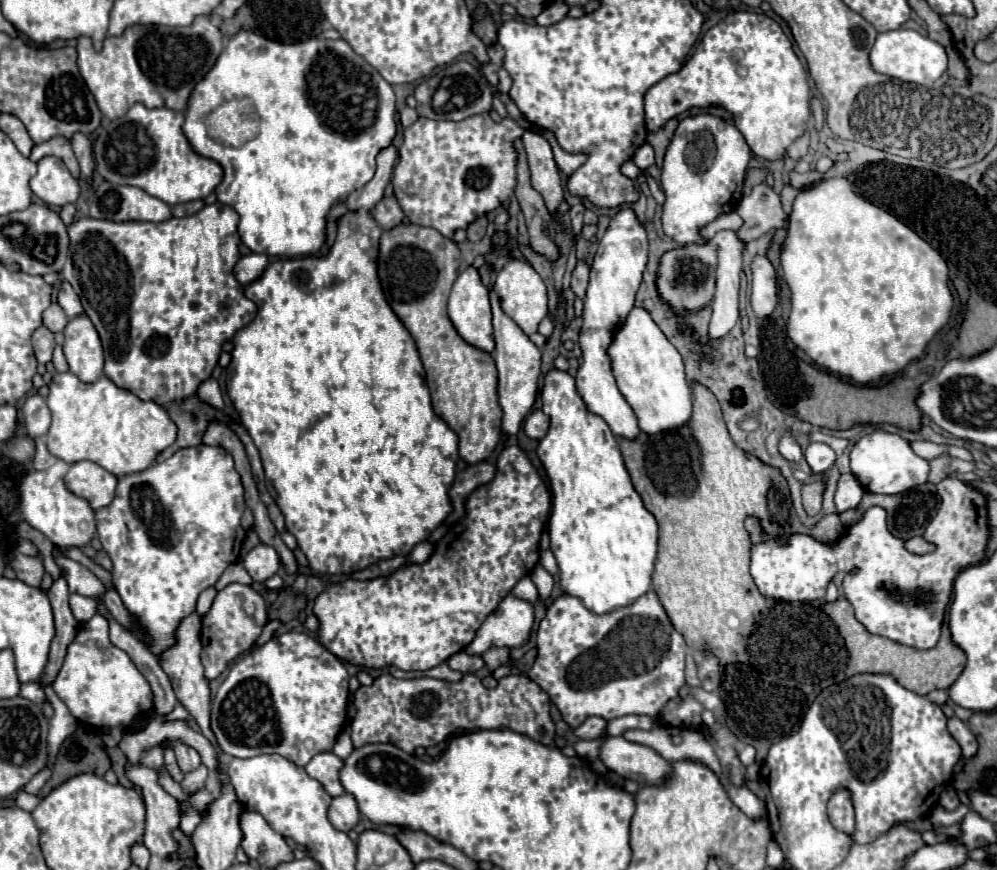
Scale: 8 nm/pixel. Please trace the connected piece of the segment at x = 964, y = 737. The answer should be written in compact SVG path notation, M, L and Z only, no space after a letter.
M957 716L949 718L947 728L951 732L951 736L959 742L961 750L963 750L963 758L971 758L977 752L977 740L973 736L973 732L969 730L969 726L965 722L961 722Z

